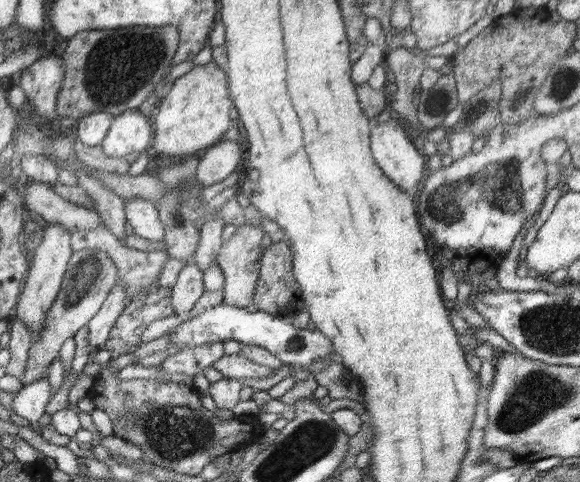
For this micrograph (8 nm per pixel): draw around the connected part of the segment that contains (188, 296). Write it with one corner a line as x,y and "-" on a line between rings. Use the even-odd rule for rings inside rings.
193,262
185,265
178,274
176,283
171,289
175,312
184,316
194,308
194,304
205,292
203,288
203,273

